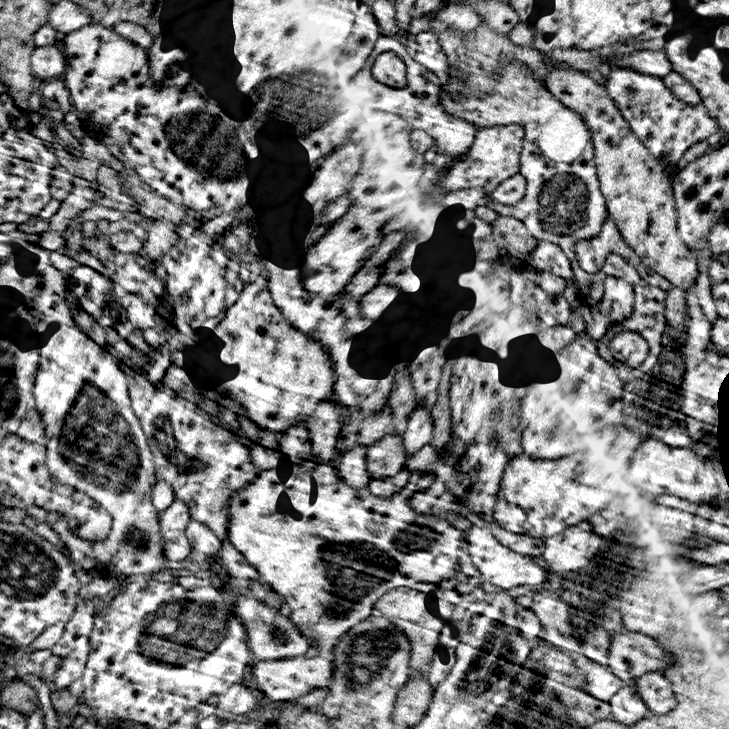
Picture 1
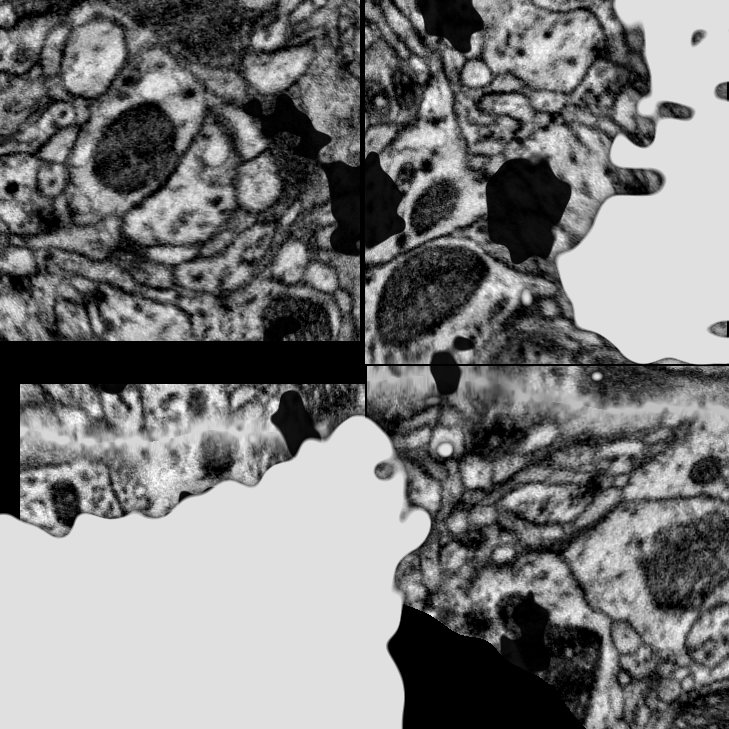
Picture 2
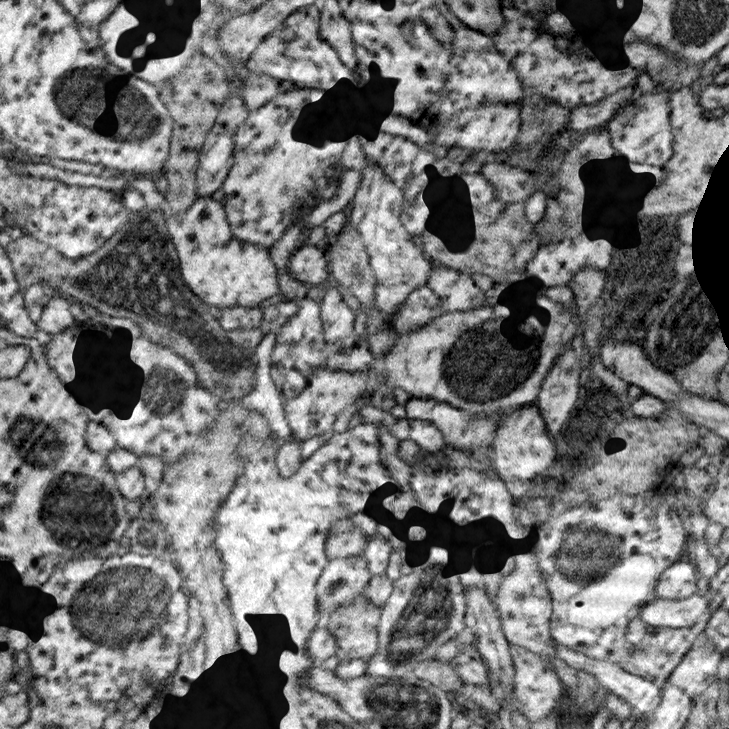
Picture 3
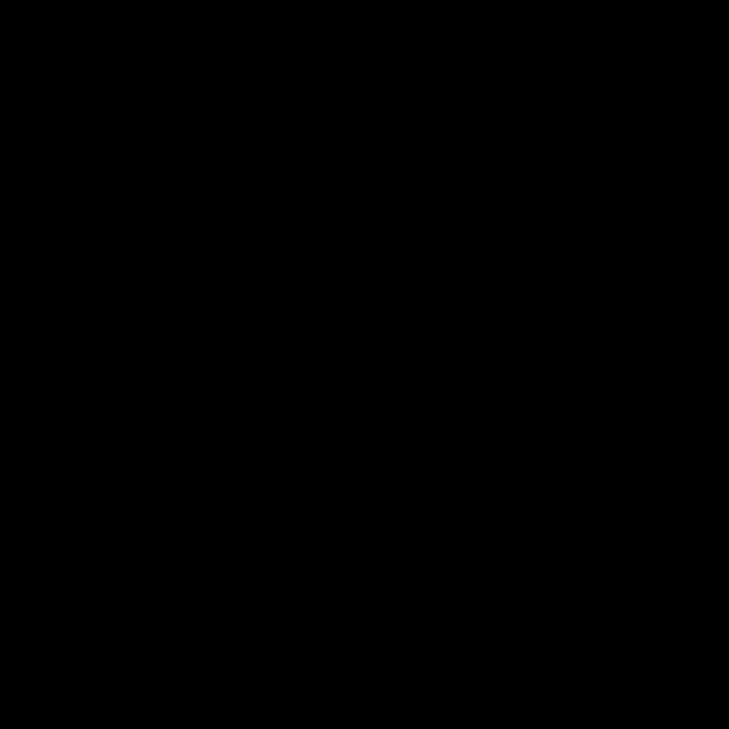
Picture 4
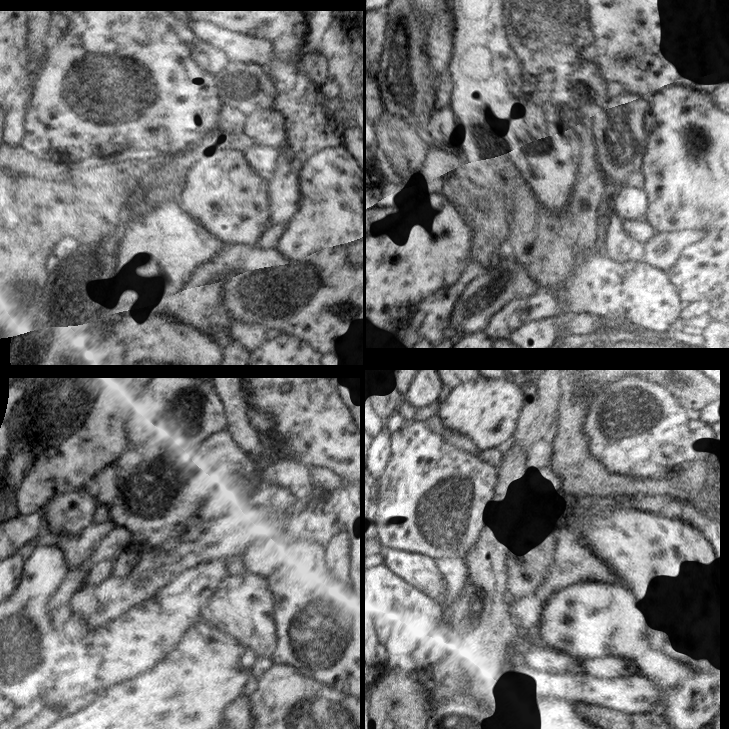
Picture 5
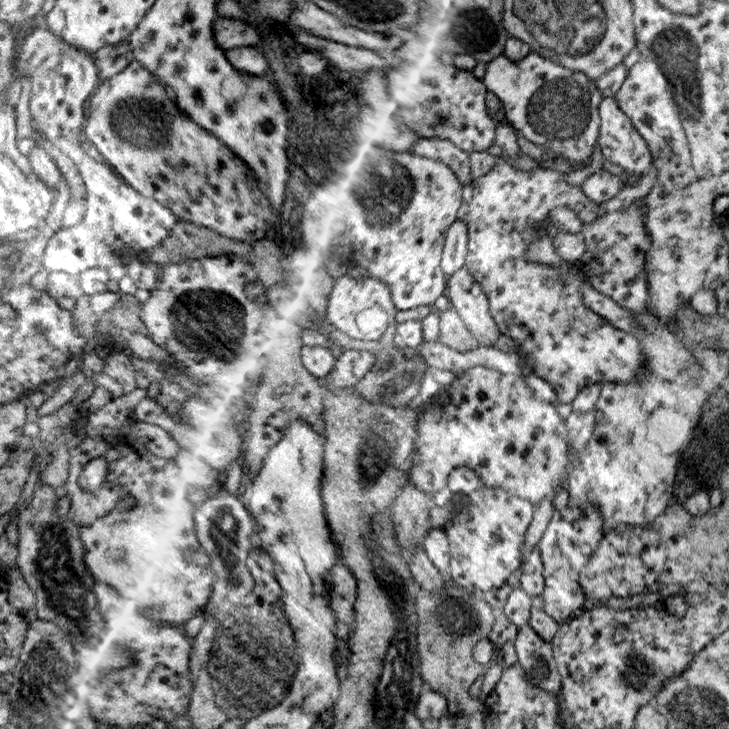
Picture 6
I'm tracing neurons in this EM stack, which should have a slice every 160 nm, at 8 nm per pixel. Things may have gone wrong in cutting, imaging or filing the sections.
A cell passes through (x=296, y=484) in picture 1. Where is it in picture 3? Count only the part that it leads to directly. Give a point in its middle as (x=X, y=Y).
(x=272, y=532)

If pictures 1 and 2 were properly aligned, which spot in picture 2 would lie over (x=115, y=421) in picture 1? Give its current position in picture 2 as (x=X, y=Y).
(x=681, y=524)

